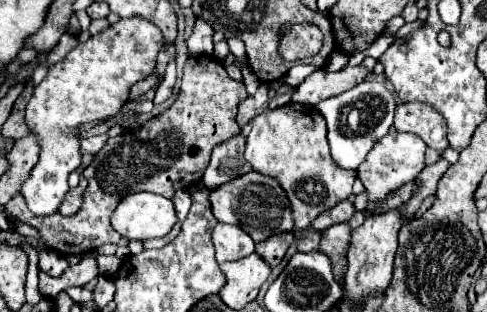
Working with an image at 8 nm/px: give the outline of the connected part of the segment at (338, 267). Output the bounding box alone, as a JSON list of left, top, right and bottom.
[319,225,351,281]

